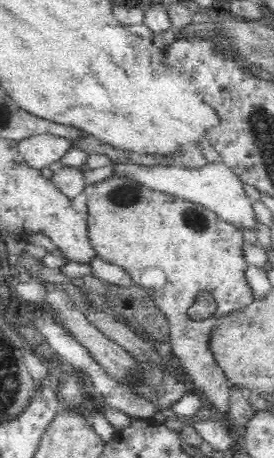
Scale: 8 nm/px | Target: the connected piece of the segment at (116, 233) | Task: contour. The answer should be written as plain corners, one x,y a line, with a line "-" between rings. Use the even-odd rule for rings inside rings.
113,173
113,177
90,184
84,189
88,206
88,234
91,243
97,250
97,255
106,262
118,265
126,270
133,279
133,283
143,288
153,297
158,308
165,314
168,321
168,337
172,345
172,355
184,373
184,379
189,388
202,393
206,400
214,407
214,414
222,416
227,425
232,429
237,427
231,422
227,412
229,401
229,385
223,368
217,363
210,348
210,337
214,323
219,317
225,317
231,311
237,311
241,307
247,307
253,303
254,297
245,278
247,262
243,256
243,233
235,225
219,218
215,212
203,207
203,205
181,199
175,195
155,191
129,176
119,176
-
147,269
159,269
167,283
159,289
145,287
141,277
-
200,292
208,292
214,297
216,313
203,320
189,318
187,310
191,307

